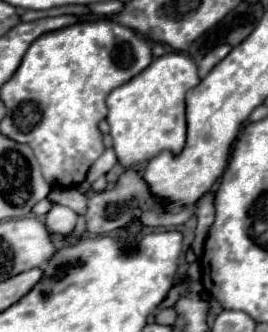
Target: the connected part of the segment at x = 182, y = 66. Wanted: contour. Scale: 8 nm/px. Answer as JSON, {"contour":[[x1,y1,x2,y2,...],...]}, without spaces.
{"contour":[[171,51,153,59,145,71,109,93,107,121,111,125,115,155,123,167,145,163,161,151,181,151,185,145,185,95,199,81,193,59,185,53]]}

